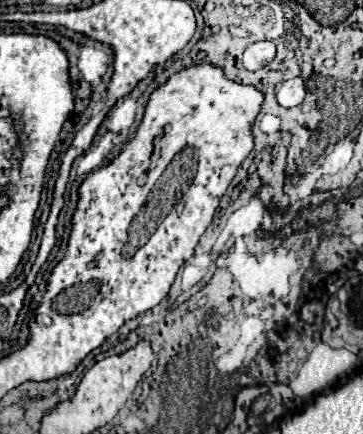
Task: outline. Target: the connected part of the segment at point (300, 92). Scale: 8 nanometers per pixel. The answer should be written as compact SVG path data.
M301 77L291 78L287 82L281 84L279 92L277 92L277 102L281 104L301 104L303 98L305 98L305 82L301 80Z

